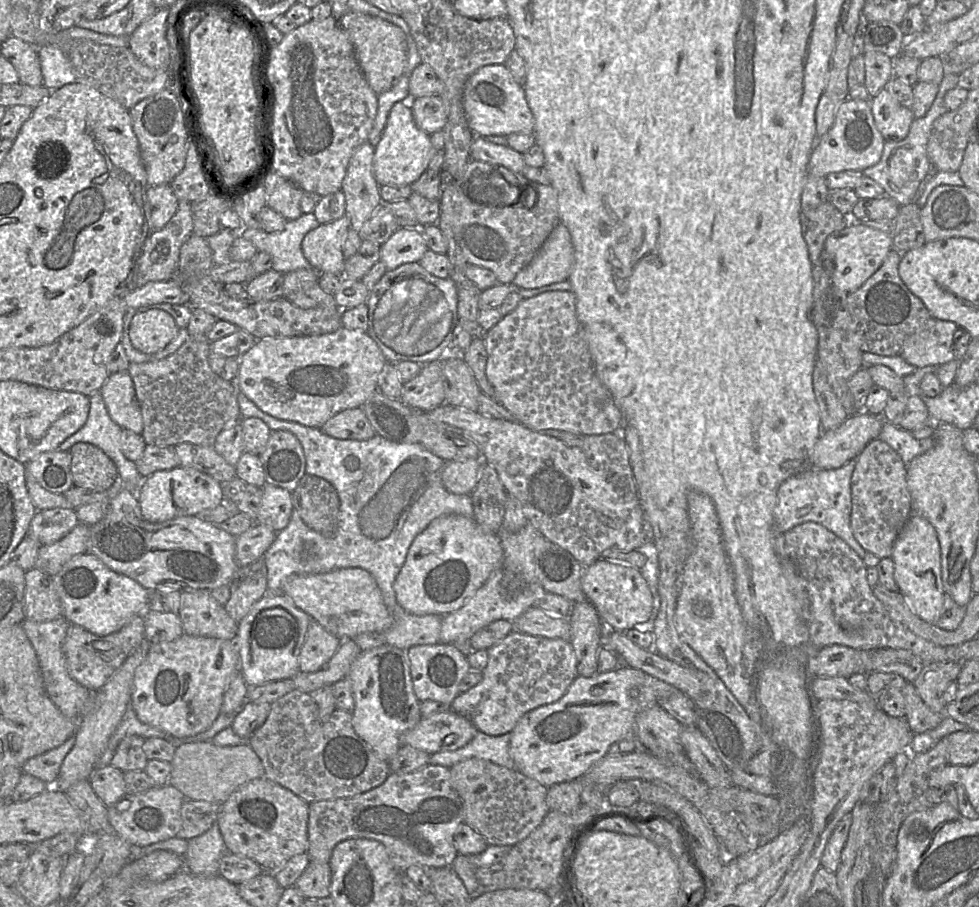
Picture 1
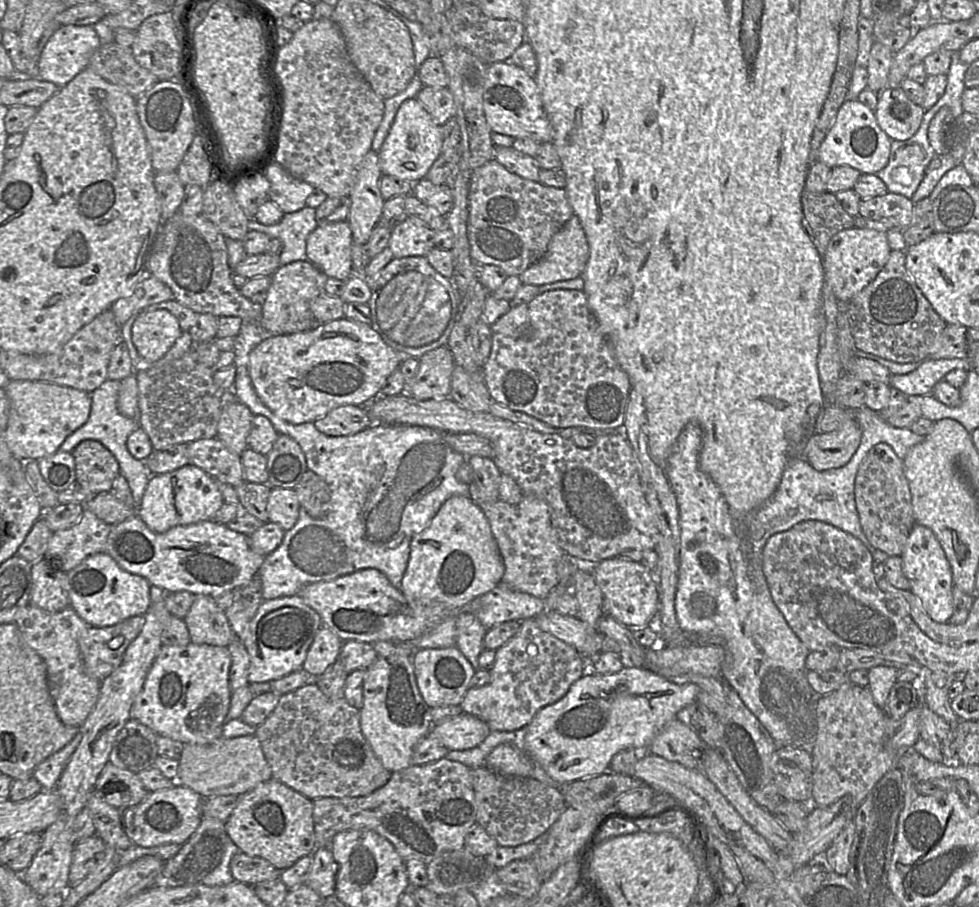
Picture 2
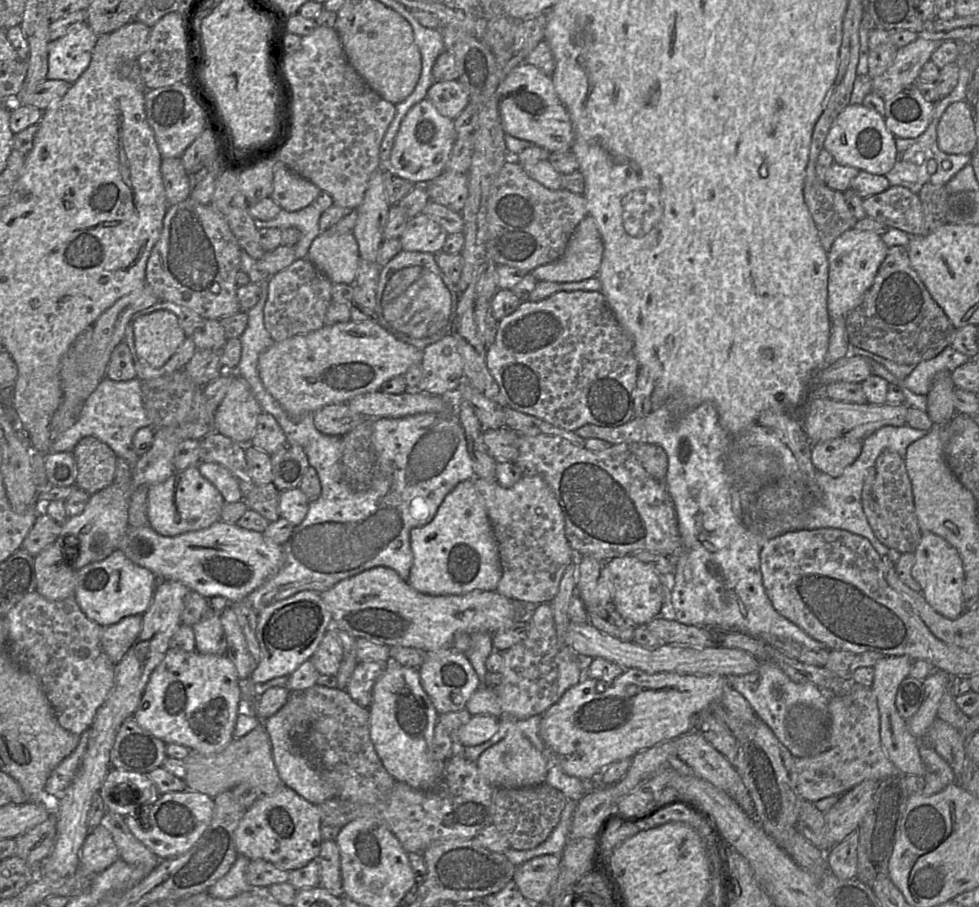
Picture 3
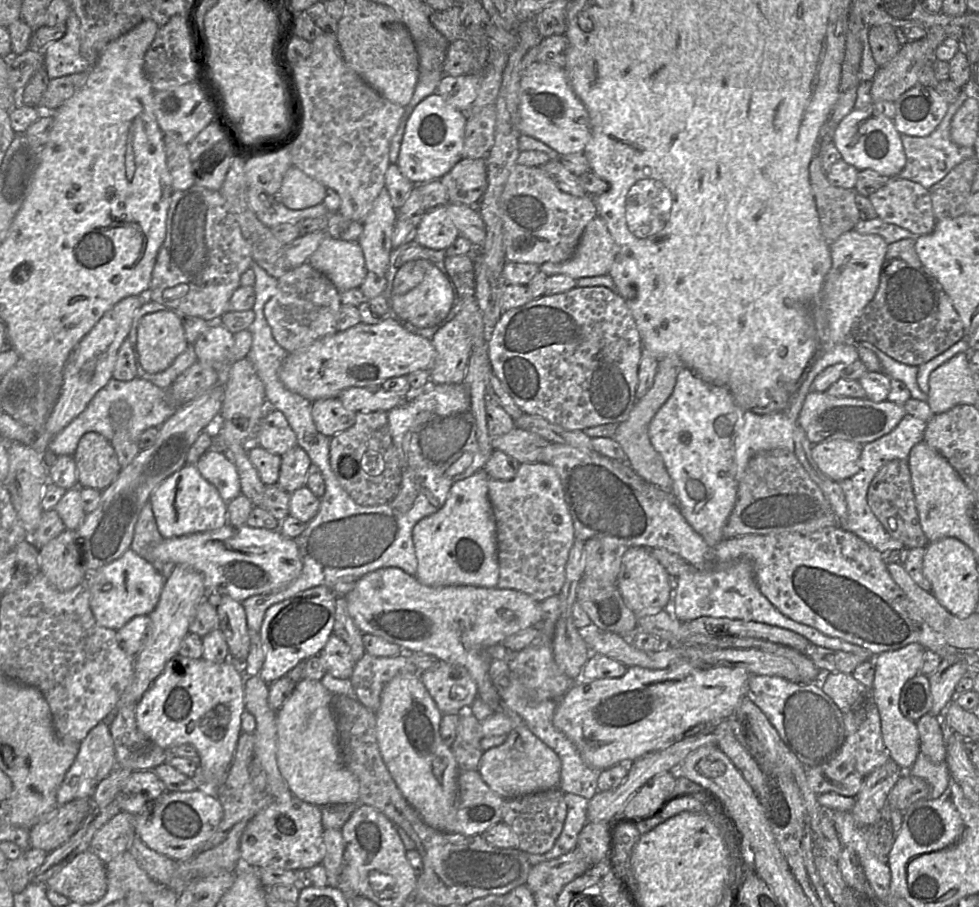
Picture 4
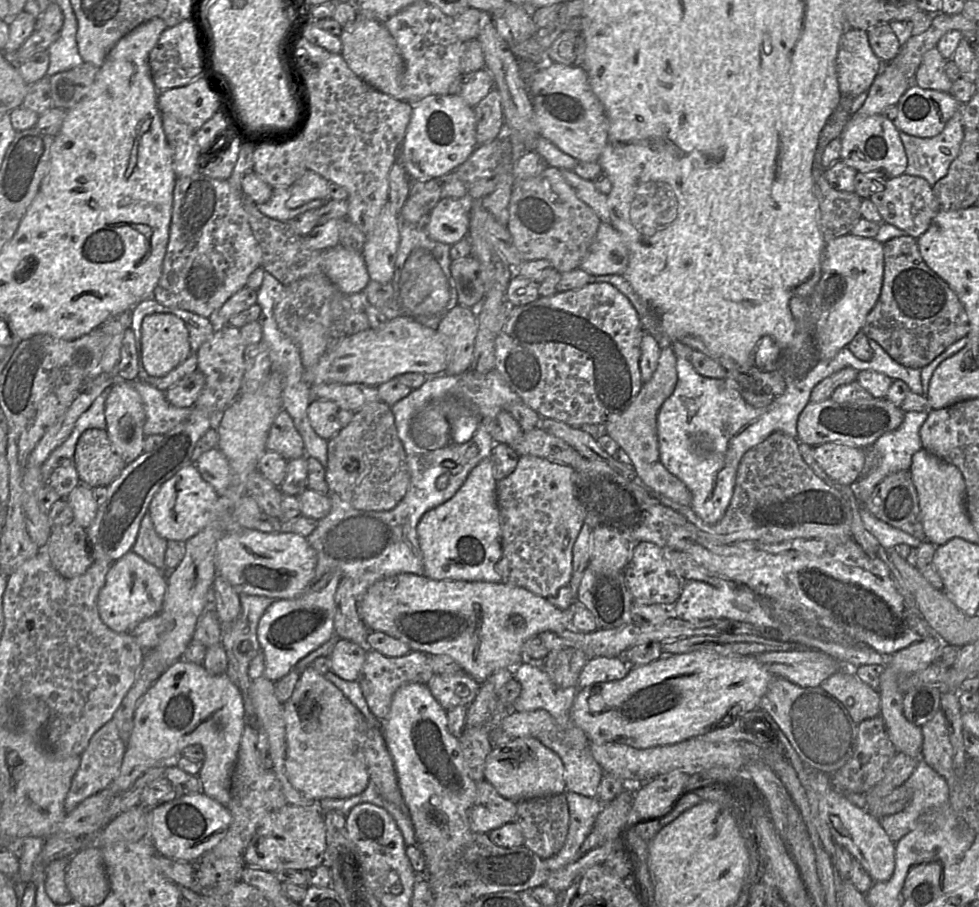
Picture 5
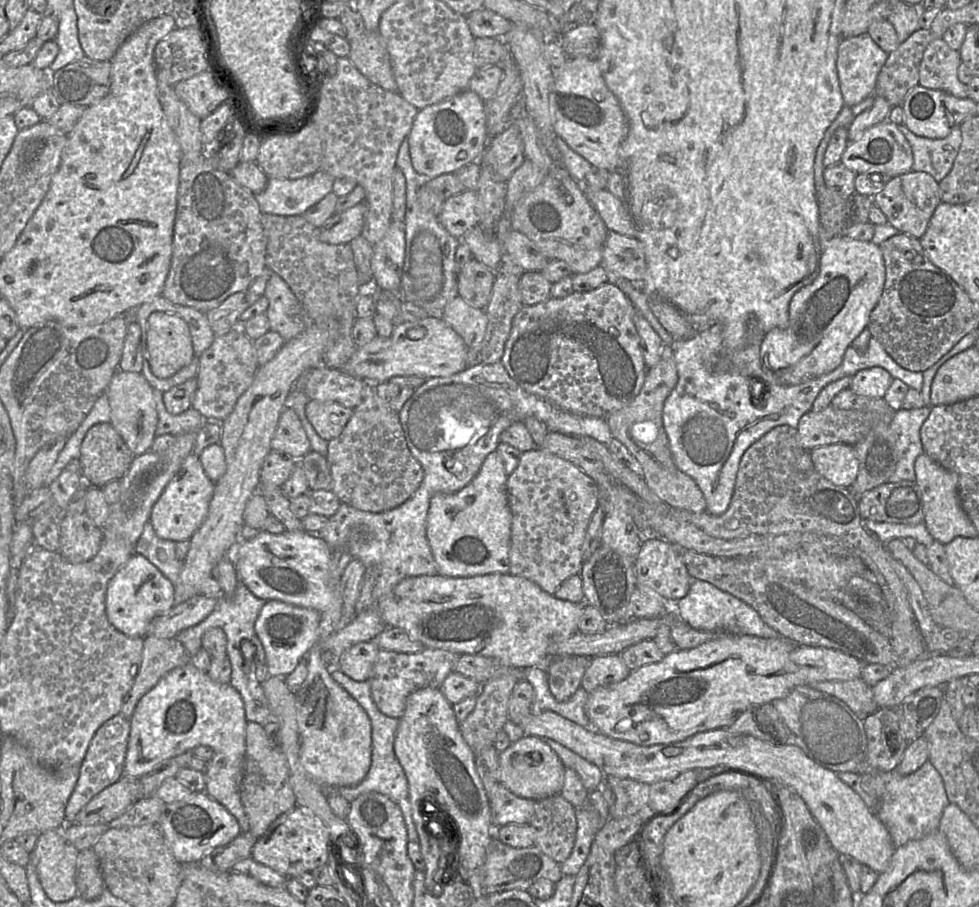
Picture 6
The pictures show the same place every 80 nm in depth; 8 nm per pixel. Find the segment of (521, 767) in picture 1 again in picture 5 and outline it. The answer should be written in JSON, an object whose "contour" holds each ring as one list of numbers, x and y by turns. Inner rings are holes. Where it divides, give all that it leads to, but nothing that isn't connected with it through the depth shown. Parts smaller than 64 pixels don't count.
{"contour":[[703,650,687,654,665,655,652,663,630,667,627,676,621,680,594,683,587,687,580,688,572,705,571,719,574,724,585,733,589,742,595,744,616,743,636,749,648,749,676,744,690,738,701,737,705,733,717,728,728,726,748,711,758,708,761,698,767,692,774,678,775,677,753,655,722,656,714,652]]}

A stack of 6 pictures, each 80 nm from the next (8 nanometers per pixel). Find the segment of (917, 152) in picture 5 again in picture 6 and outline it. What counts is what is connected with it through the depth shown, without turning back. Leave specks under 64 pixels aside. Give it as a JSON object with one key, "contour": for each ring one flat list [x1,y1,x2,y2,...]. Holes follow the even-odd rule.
{"contour":[[898,124,897,128,912,149,914,162,911,171,926,172,940,182,952,169,962,143,960,125,953,126,949,135,942,139,918,136,904,124]]}

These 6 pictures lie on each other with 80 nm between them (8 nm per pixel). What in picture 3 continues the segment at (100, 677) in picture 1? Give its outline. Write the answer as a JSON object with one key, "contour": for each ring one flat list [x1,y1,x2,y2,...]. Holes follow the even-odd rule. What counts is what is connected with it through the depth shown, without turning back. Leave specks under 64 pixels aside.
{"contour":[[136,614,103,628,100,637,101,647,115,666,138,638,142,625,143,615]]}

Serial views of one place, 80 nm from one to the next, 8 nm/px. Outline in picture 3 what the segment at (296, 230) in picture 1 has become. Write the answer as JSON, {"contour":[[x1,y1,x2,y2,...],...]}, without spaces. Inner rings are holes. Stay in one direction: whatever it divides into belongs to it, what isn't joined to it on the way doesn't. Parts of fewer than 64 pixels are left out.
{"contour":[[309,205,295,212,281,209,278,215,270,220,254,219,258,229,263,228,296,228,300,232,299,240,293,246,296,259,306,259,312,241,320,234,319,219,321,211]]}

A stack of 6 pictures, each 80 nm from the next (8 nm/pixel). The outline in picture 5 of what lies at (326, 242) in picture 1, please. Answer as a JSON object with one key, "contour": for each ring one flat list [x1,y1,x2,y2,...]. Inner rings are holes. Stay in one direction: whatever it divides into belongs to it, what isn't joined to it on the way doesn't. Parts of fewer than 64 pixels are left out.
{"contour":[[341,245,322,252,321,269,345,296,362,292,371,280,362,253]]}

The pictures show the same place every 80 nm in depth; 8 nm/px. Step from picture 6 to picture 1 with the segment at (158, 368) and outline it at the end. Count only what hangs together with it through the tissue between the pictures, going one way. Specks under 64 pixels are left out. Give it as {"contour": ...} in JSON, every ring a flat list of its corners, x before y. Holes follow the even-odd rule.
{"contour":[[150,309,137,312,128,331,134,348,145,354,154,354,176,337,179,327,166,311]]}

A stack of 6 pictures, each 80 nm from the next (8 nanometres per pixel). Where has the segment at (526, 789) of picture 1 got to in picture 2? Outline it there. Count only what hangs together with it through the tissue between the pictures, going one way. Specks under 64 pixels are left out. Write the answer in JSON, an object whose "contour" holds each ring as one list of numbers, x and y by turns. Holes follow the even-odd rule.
{"contour":[[485,767,471,769,471,780,477,804,476,823,493,837,499,846,517,847,543,835,568,808,563,794,537,779,500,776]]}

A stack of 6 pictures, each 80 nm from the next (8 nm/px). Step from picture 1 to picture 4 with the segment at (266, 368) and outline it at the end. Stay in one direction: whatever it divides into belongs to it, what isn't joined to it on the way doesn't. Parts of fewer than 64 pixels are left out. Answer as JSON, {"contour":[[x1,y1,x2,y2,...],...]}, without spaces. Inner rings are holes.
{"contour":[[385,318,374,325,361,322,288,353,278,374,287,389,314,402,337,398,346,388,381,386,392,377,406,376,417,370,429,371,435,356,431,339,408,331,393,318]]}

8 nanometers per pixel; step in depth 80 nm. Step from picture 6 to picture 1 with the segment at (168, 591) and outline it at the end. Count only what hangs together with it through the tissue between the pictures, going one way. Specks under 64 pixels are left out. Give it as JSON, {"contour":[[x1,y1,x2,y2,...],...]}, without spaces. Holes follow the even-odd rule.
{"contour":[[85,553,71,558,53,575,53,582,62,603,62,616,71,625,81,626,99,636,118,631,134,617,142,616,149,607,149,590,112,571,94,554]]}

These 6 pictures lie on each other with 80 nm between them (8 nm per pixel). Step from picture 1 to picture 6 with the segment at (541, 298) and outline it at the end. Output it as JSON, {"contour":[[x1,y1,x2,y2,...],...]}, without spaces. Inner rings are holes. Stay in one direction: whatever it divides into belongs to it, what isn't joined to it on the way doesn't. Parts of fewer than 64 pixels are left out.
{"contour":[[610,283,591,291,574,291,563,298,550,297,547,301,523,306,512,320,500,361,508,375,525,391,571,414,607,419,638,395,646,376,640,338,633,321,634,309,628,297]]}

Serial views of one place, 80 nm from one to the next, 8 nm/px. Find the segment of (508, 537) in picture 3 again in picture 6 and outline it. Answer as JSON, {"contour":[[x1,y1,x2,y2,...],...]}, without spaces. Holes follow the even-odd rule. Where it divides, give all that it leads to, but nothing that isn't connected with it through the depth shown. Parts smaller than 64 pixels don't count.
{"contour":[[539,447,522,452,517,467,506,482,512,514,509,573,533,581,551,595,565,580,579,574,584,564,582,545,589,521,598,507,598,492,595,481,573,463]]}

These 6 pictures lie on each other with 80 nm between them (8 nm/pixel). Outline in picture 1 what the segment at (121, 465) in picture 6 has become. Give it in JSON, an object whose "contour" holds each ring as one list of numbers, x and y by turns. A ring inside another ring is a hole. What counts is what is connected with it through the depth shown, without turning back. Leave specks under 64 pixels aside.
{"contour":[[79,442,68,451,73,486,102,492,118,478,116,465,100,448]]}

